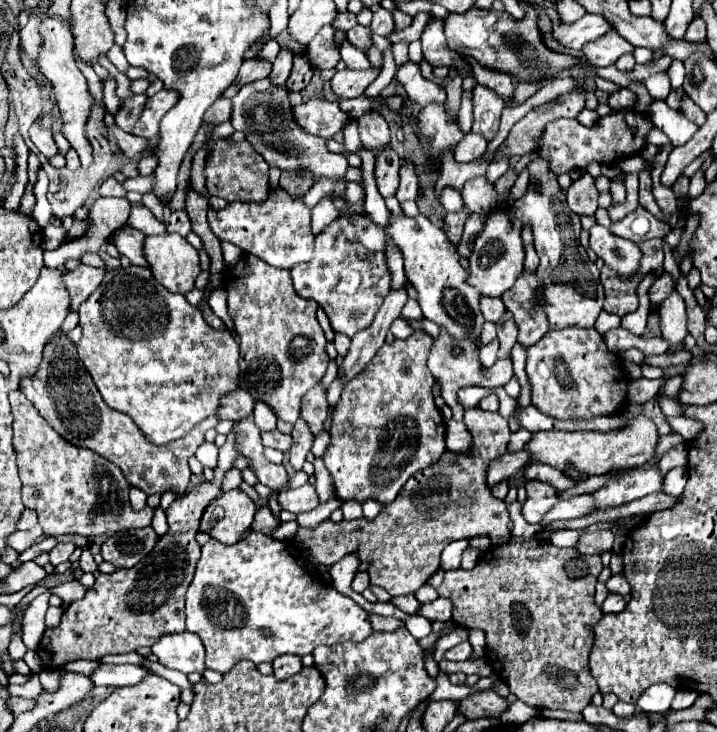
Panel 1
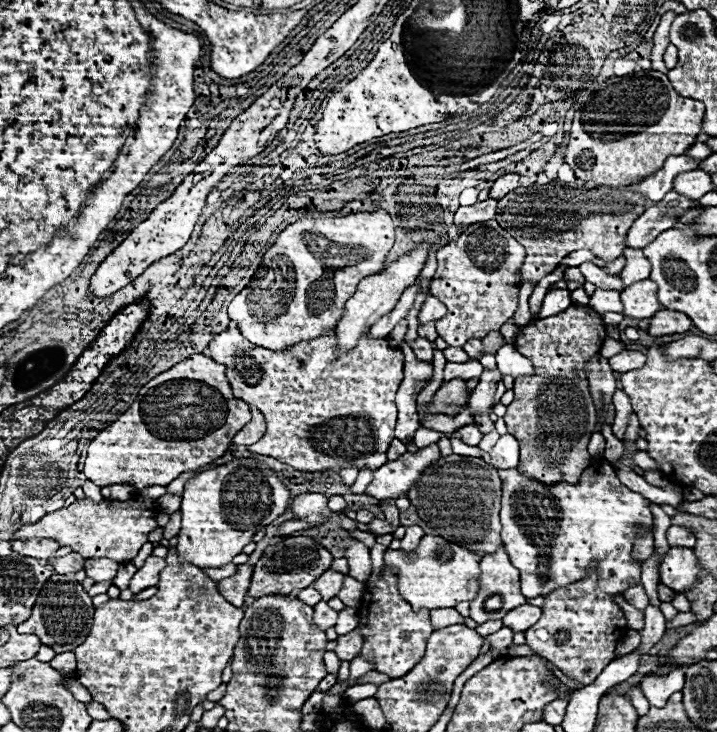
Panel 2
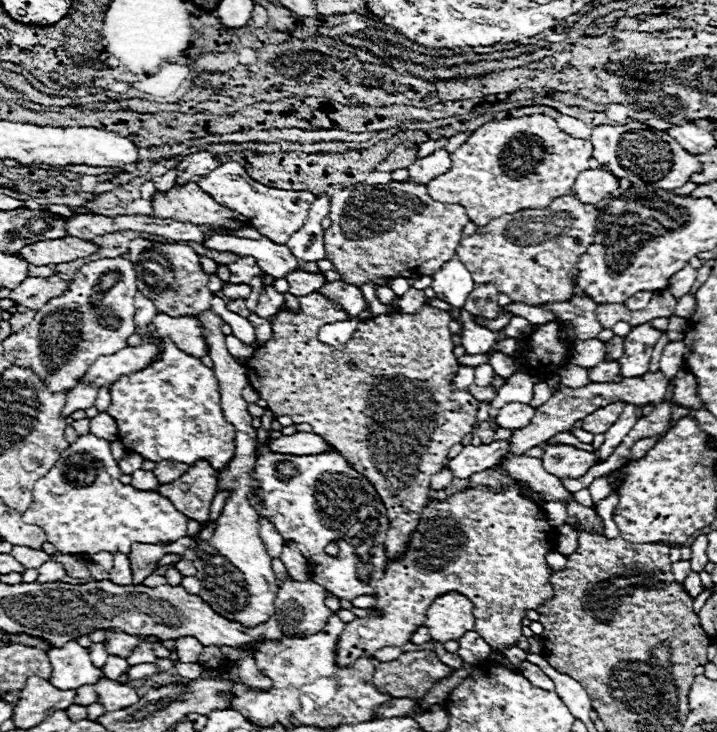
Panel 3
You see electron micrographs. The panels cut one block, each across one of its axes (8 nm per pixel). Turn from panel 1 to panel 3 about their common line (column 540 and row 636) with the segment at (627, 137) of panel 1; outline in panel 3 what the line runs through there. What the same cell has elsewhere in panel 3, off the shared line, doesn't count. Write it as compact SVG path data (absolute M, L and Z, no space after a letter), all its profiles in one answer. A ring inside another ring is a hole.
M142 636L140 640L140 646L136 646L136 650L132 652L132 658L126 658L128 666L134 666L134 664L146 664L146 662L156 662L158 656L154 654L154 644L162 644L156 636Z

